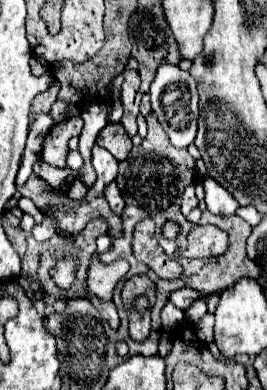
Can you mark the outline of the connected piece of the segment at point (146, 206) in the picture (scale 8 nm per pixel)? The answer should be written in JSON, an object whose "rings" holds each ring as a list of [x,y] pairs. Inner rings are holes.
{"rings":[[[150,114],[150,116],[146,118],[146,122],[148,122],[148,136],[142,140],[142,144],[140,144],[138,148],[132,148],[130,156],[128,156],[124,162],[120,162],[120,174],[118,174],[118,178],[116,178],[116,184],[118,184],[118,188],[120,188],[124,200],[126,200],[124,212],[122,212],[122,216],[120,216],[120,218],[122,218],[122,236],[112,238],[112,248],[100,254],[100,260],[102,260],[102,262],[114,262],[114,260],[118,260],[118,258],[128,260],[130,270],[128,270],[126,278],[132,278],[132,276],[136,276],[136,274],[146,274],[146,276],[148,276],[148,268],[142,268],[142,264],[132,256],[132,232],[134,232],[136,222],[140,222],[140,220],[146,218],[146,216],[152,218],[152,220],[156,220],[158,226],[164,224],[166,220],[176,220],[176,222],[180,222],[180,226],[184,226],[184,230],[186,230],[188,220],[184,220],[184,216],[182,216],[182,212],[180,212],[180,200],[182,200],[184,188],[186,188],[188,184],[192,184],[192,182],[196,180],[196,176],[198,176],[196,166],[194,166],[194,158],[188,154],[188,150],[172,148],[170,140],[168,140],[168,136],[166,136],[166,132],[164,132],[164,128],[162,128],[160,122],[156,120],[156,116]]]}

